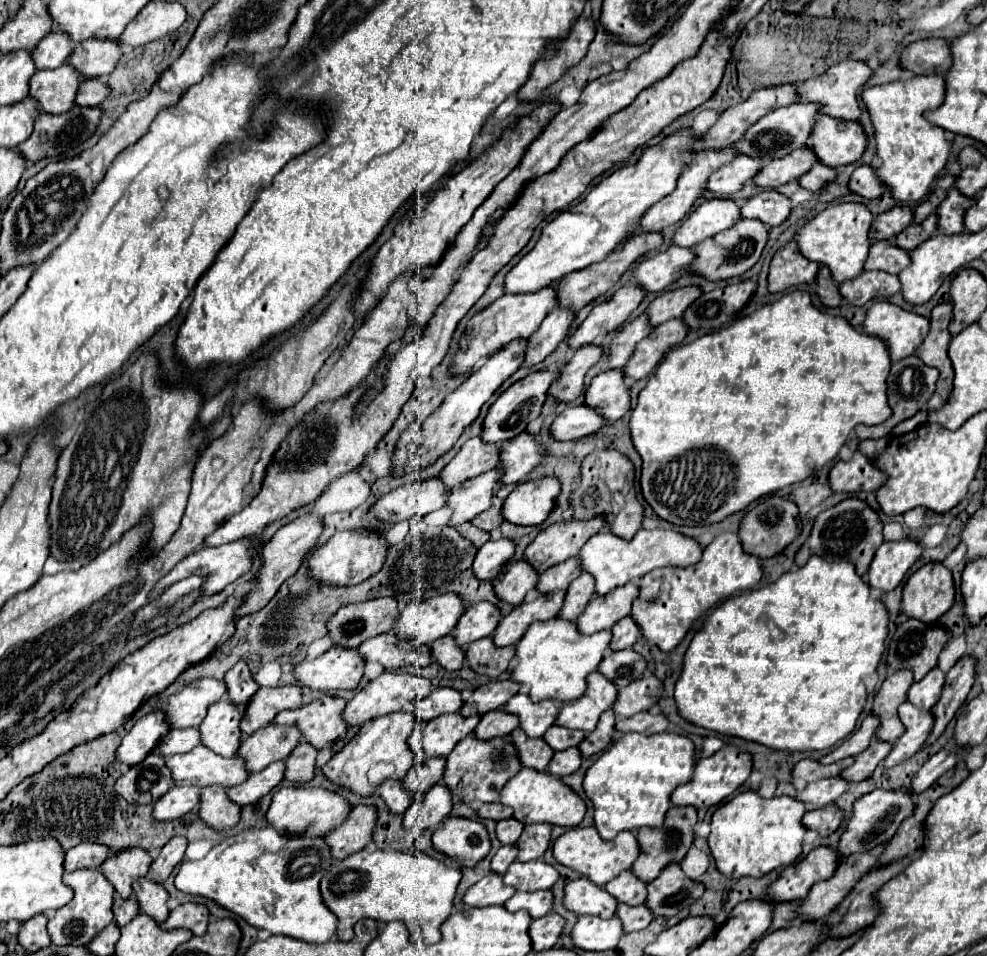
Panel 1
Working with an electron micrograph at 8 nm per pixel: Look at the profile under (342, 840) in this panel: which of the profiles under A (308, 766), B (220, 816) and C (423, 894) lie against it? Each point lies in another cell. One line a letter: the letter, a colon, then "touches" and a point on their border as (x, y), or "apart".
A: apart
B: apart
C: touches (352, 853)

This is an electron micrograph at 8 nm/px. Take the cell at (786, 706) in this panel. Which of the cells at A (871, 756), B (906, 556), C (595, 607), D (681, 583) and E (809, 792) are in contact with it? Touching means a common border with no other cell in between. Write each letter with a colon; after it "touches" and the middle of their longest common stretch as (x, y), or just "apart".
A: apart
B: touches (866, 582)
C: apart
D: touches (726, 598)
E: apart

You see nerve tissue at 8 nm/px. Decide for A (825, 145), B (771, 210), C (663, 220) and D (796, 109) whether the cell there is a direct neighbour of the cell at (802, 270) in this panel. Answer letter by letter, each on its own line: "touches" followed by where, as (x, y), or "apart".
A: apart
B: apart
C: apart
D: apart

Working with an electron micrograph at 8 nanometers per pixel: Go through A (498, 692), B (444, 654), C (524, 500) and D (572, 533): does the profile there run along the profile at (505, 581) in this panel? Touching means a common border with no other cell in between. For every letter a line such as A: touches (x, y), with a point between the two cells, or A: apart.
A: apart
B: apart
C: apart
D: touches (530, 566)

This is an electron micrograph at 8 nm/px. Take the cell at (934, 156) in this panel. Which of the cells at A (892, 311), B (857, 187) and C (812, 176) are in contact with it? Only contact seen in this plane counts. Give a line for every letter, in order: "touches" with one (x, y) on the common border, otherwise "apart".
A: apart
B: touches (878, 179)
C: apart

